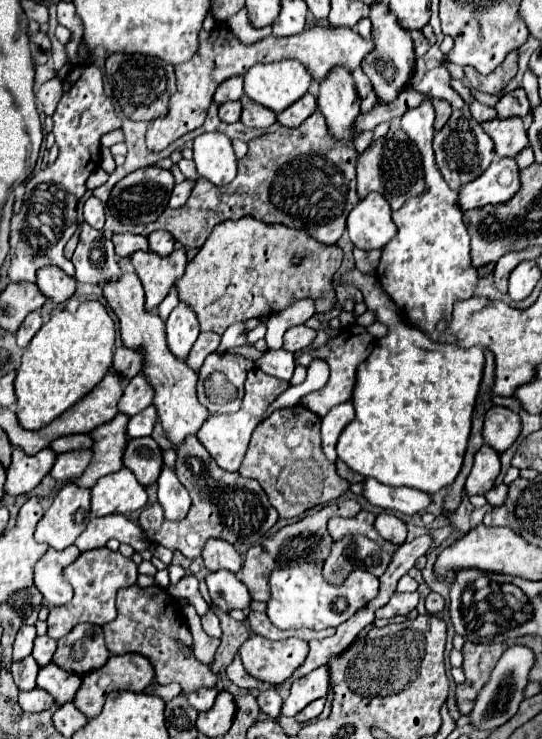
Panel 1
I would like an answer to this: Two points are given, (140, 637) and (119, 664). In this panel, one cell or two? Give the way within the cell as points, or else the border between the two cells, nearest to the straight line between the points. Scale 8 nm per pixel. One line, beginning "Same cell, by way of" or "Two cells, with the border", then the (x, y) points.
Two cells, with the border (111, 654), (123, 655), (126, 653), (141, 653), (144, 657), (147, 657), (150, 660), (152, 667), (154, 667), (155, 682)

